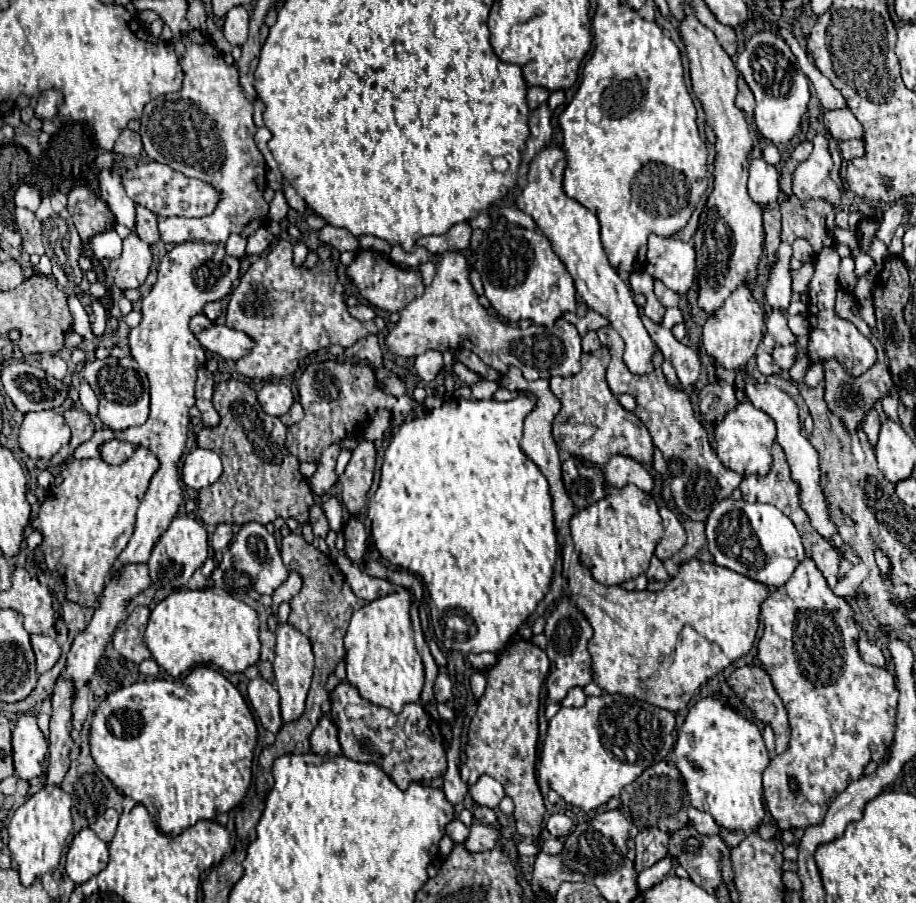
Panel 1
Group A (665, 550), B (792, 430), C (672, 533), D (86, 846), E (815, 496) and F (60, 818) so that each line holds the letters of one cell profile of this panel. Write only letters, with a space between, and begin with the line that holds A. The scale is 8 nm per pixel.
A C
B E
D
F

